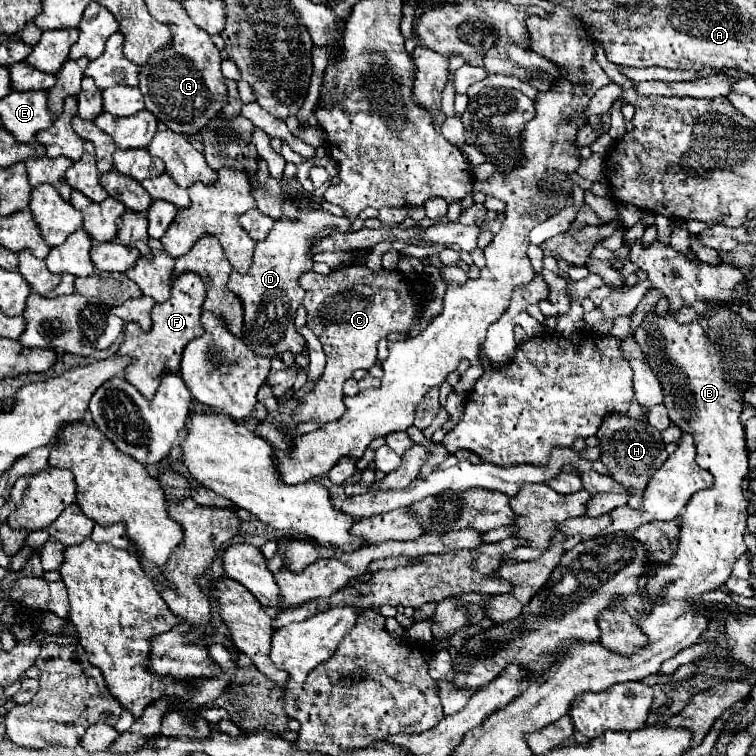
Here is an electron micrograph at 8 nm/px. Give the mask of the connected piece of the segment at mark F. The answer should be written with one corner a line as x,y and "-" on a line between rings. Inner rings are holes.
182,273
170,289
170,299
162,305
154,305
152,309
152,329
142,333
142,329
134,323
126,323
124,341
118,349
118,355
130,357
130,365
124,369
124,379
132,383
146,399
152,399
160,377
166,373
180,373
180,359
184,347
204,333
200,323
202,303
206,297
206,289
202,279
196,273

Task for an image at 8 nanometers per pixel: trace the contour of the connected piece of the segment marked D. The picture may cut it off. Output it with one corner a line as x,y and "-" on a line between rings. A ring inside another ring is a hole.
300,209
298,221
280,219
274,223
268,237
256,243
256,251
252,257
252,267
246,275
238,271
230,273
228,289
240,299
244,307
244,327
242,327
242,341
260,357
276,357
284,351
300,355
304,349
304,339
294,329
296,309
304,299
304,289
298,283
298,277
312,269
312,243
314,237
324,229
332,227
334,233
344,233
352,227
348,217
336,217
326,209

